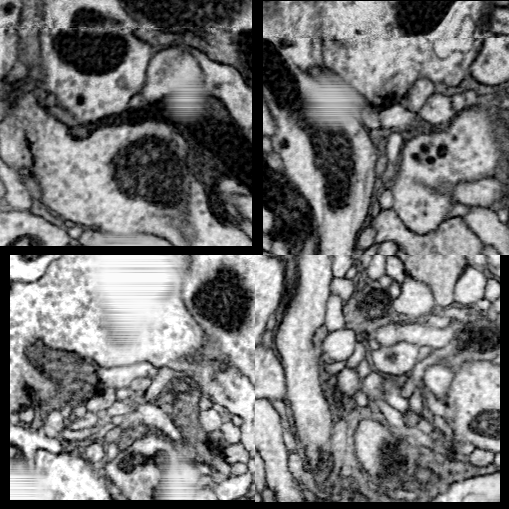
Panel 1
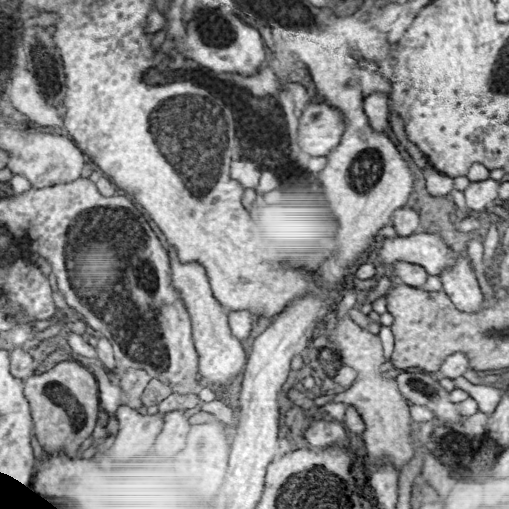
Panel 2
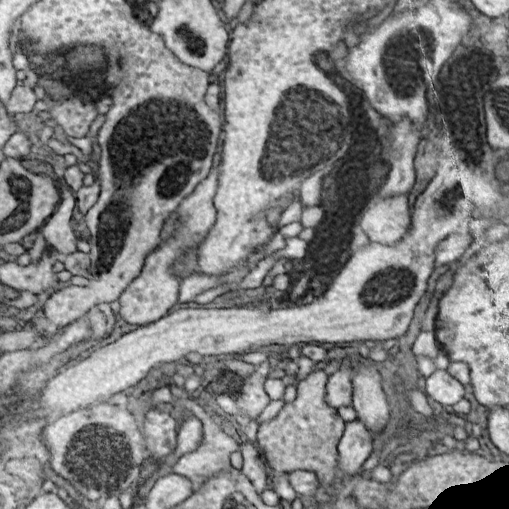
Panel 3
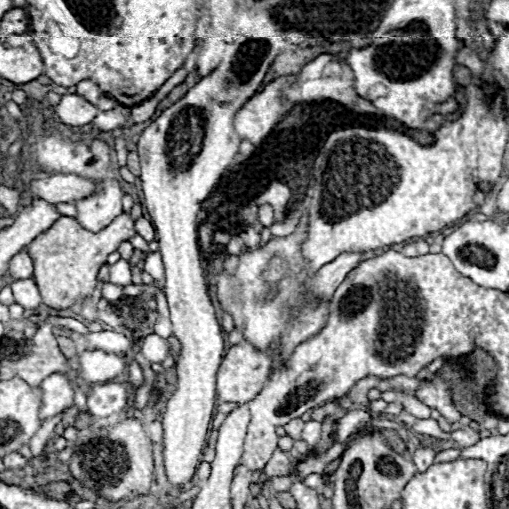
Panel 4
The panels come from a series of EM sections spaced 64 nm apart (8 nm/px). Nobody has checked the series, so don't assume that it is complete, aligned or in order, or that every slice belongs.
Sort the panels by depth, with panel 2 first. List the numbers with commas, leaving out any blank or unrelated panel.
2, 3, 4, 1

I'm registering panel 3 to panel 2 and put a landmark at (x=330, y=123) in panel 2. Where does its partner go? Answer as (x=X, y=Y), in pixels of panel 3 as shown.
(x=404, y=229)

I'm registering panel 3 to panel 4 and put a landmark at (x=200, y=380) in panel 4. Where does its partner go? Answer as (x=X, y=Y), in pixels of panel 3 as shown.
(x=149, y=341)

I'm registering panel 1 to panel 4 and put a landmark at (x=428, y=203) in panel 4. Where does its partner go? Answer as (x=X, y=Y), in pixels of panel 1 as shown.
(x=77, y=194)

